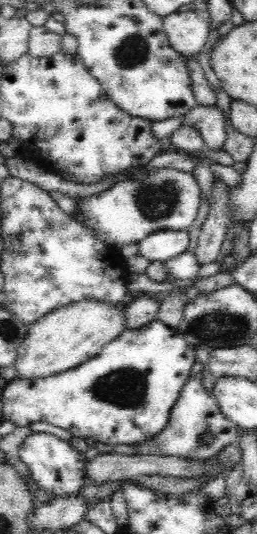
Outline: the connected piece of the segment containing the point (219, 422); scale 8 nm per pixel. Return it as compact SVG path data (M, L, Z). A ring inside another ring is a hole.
M197 374L189 377L183 384L175 405L171 407L167 425L152 439L145 439L143 442L133 443L135 456L155 455L161 457L179 457L193 462L208 462L216 455L237 440L241 429L235 423L230 422L219 409L217 400L208 393L208 390L201 384L201 376ZM208 435L214 435L214 442L210 446L201 445L201 438L204 440Z

